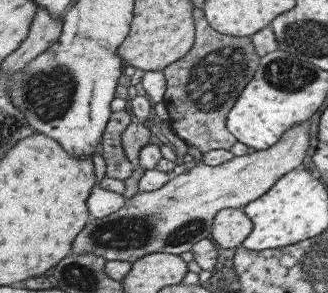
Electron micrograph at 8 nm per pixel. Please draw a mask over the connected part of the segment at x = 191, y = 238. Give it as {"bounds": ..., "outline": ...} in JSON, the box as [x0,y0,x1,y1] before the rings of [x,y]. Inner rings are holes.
{"bounds":[66,121,311,263],"outline":[[[309,121],[301,123],[301,127],[298,123],[297,127],[294,125],[285,131],[279,142],[269,149],[251,150],[250,153],[235,156],[227,163],[213,167],[203,164],[201,162],[203,153],[197,147],[187,144],[187,153],[194,158],[194,164],[173,173],[172,179],[155,191],[137,192],[133,197],[126,199],[124,207],[110,217],[91,219],[72,239],[72,248],[66,257],[81,255],[82,253],[94,253],[109,261],[123,260],[133,263],[144,255],[154,253],[181,255],[185,251],[190,251],[197,241],[205,238],[211,239],[212,220],[217,212],[229,208],[242,209],[269,191],[269,188],[275,185],[275,182],[288,171],[303,168],[303,159],[307,155],[307,149],[311,147],[309,127],[311,127]]]}

